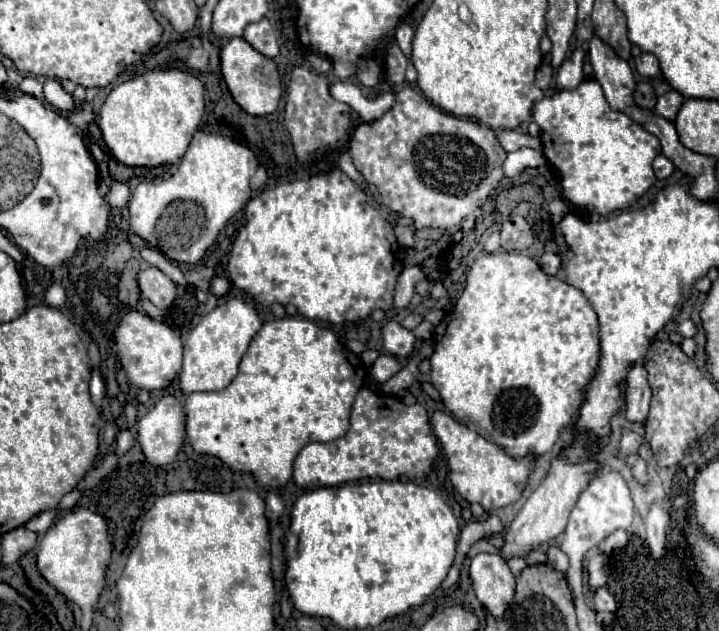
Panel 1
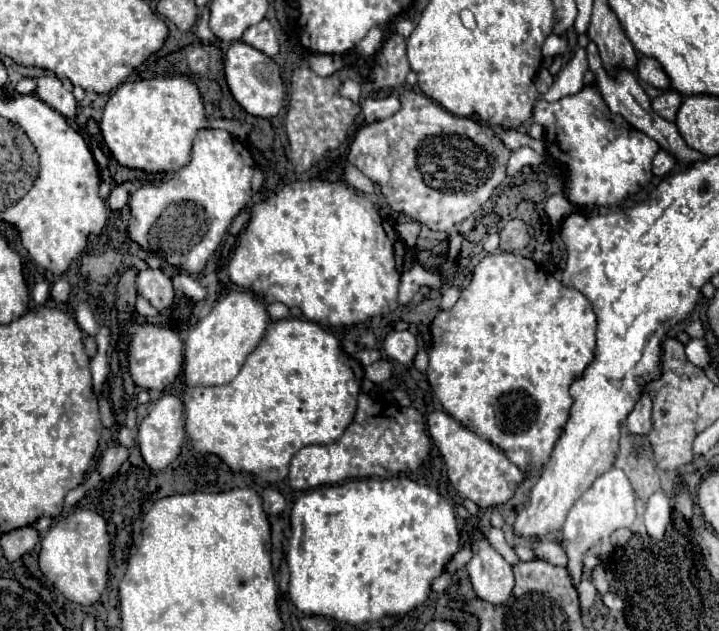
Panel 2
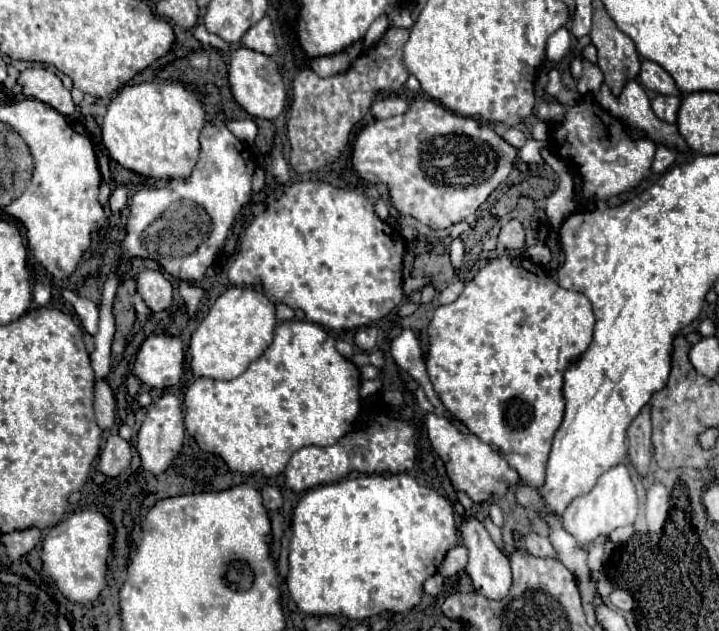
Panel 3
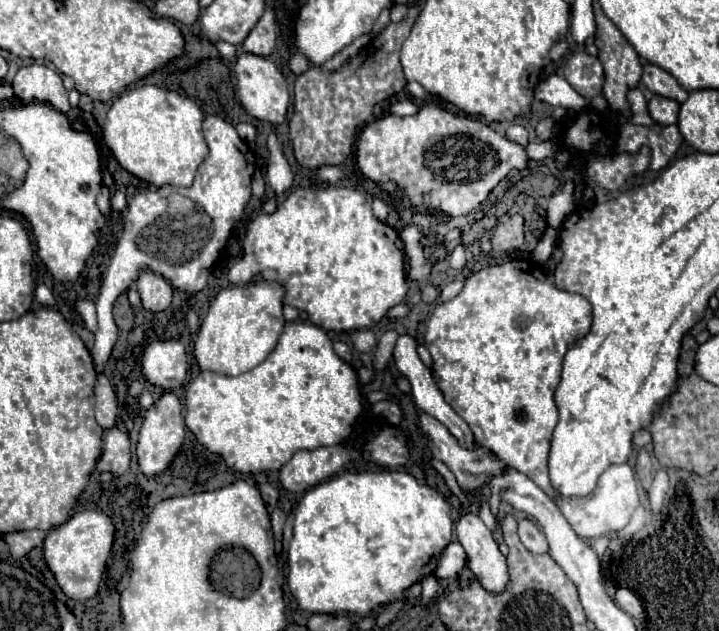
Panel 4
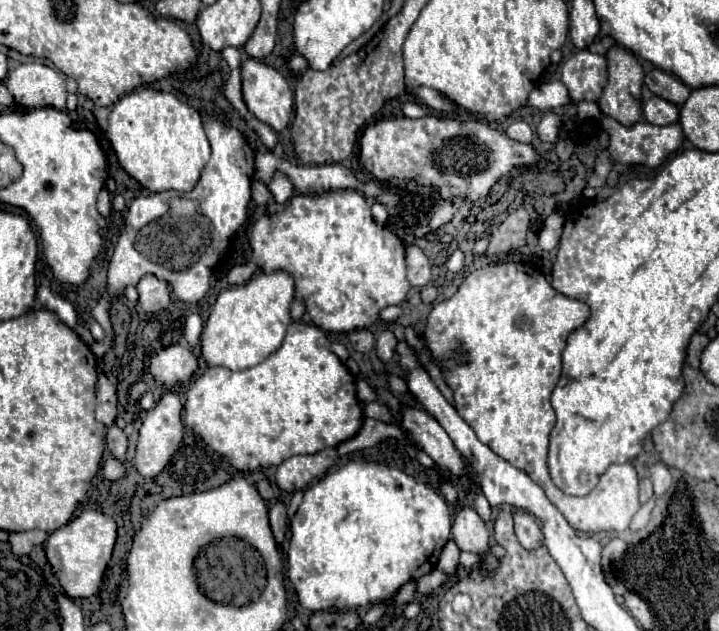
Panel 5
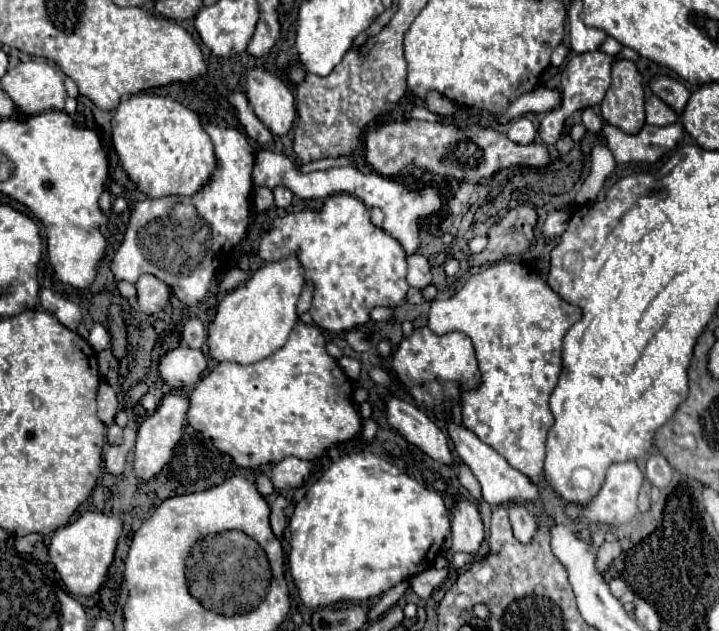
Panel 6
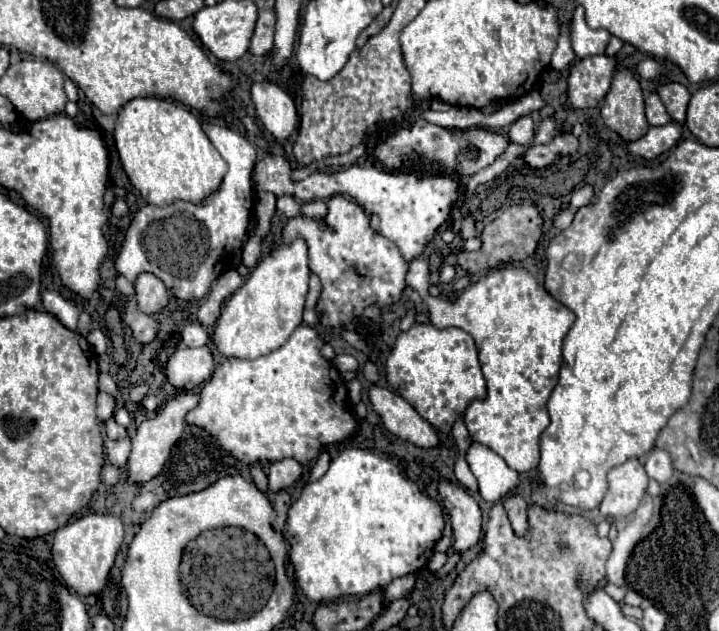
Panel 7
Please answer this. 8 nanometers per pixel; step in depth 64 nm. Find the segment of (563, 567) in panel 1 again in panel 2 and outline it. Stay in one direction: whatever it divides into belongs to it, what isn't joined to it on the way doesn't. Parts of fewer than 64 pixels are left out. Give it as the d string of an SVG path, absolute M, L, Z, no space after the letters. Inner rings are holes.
M538 540L534 544L534 552L538 558L542 558L554 566L566 566L566 562L568 562L562 546L558 542L552 542L552 540Z

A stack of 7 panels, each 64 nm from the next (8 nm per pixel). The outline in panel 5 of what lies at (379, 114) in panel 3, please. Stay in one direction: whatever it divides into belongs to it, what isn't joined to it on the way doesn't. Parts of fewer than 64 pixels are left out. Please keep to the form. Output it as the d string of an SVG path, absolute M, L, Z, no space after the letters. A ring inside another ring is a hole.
M406 102L402 104L402 114L408 118L420 118L420 116L426 116L426 108L422 108L416 102Z

